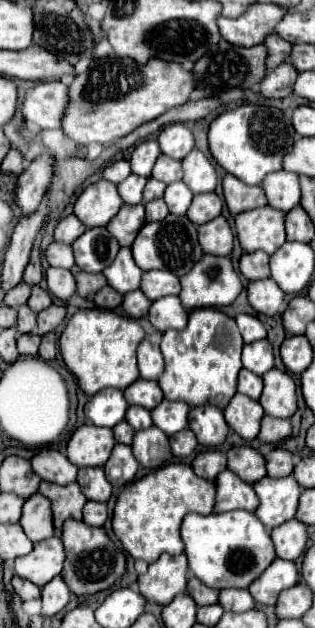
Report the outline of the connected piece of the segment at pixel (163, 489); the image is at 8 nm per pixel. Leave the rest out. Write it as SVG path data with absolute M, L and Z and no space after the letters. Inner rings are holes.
M169 463L133 483L129 483L117 497L113 509L113 533L133 559L155 563L161 553L183 553L179 535L181 521L187 513L209 515L215 505L215 485L193 473L189 465Z

